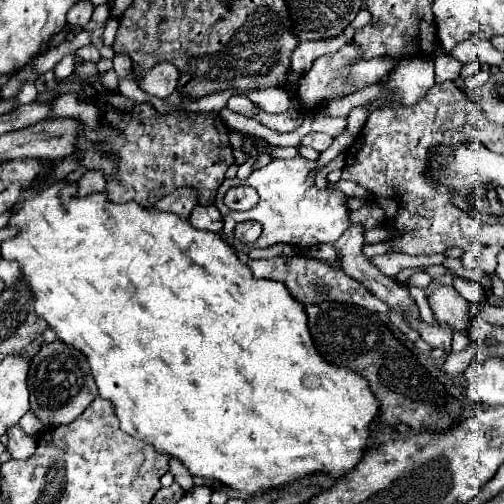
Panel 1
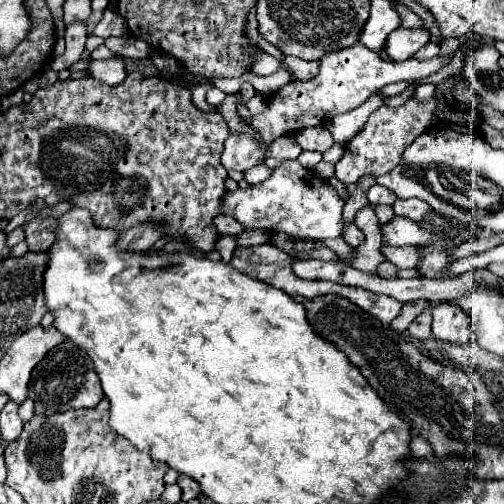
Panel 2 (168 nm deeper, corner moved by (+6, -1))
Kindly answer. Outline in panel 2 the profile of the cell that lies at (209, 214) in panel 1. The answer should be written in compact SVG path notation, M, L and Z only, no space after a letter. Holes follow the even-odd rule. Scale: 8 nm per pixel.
M218 215L218 219L214 223L216 223L216 229L220 231L220 235L238 235L244 231L244 225L238 223L230 215Z

